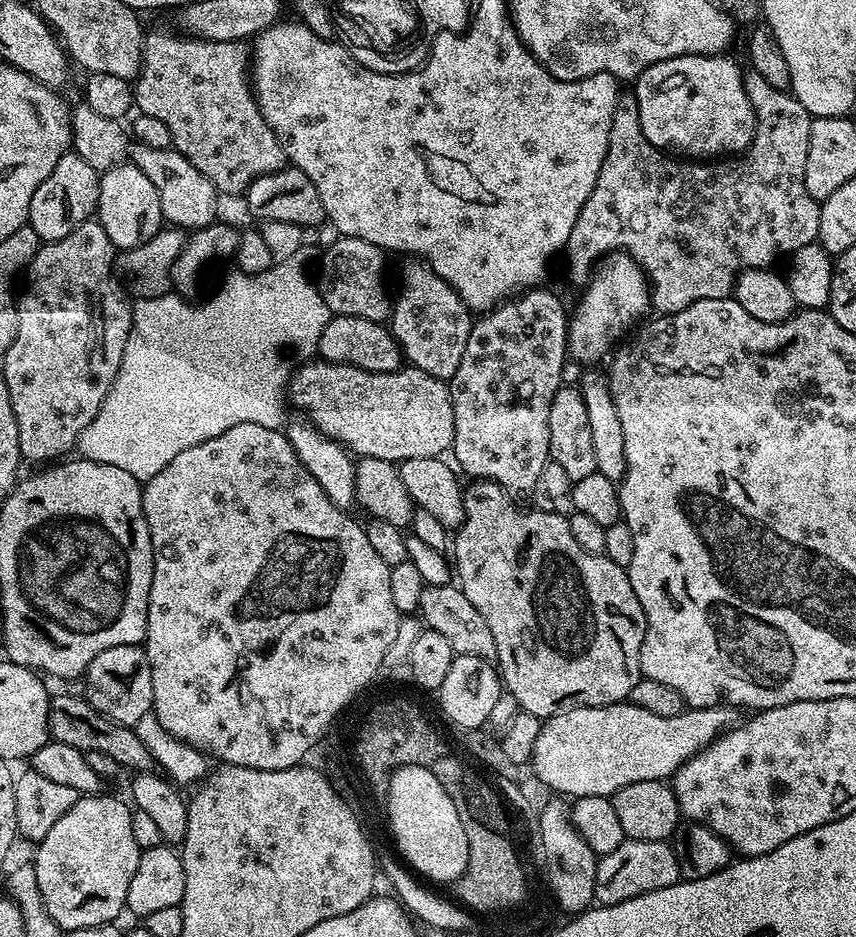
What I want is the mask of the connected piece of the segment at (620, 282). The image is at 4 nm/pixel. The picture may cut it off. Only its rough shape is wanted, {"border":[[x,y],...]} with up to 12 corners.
{"border":[[626,252],[597,263],[568,322],[566,352],[592,366],[650,308]]}

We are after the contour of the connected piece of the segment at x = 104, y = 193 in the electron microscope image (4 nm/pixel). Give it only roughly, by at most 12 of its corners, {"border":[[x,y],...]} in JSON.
{"border":[[131,162],[100,178],[98,219],[113,248],[165,223],[158,190]]}

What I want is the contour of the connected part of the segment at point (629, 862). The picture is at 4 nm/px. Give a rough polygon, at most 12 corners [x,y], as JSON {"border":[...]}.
{"border":[[626,838],[596,861],[595,903],[679,884],[668,840]]}

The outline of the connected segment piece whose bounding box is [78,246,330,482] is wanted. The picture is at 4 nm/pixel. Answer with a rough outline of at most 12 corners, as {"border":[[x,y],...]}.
{"border":[[308,246],[136,300],[78,441],[147,482],[280,428],[330,318]]}

